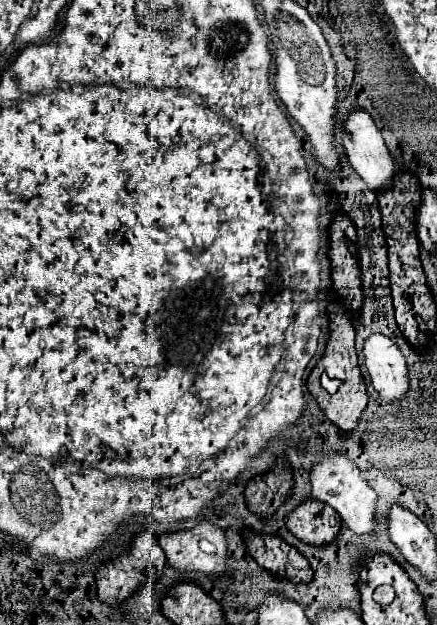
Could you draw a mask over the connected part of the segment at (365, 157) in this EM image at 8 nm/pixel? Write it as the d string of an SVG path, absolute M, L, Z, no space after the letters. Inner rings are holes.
M353 110L349 114L349 118L345 122L345 130L341 132L341 140L343 140L343 148L345 148L345 154L347 154L349 162L351 162L351 166L365 180L369 190L387 192L387 190L393 188L393 176L397 174L395 160L389 154L379 128L375 126L373 118L365 110Z

